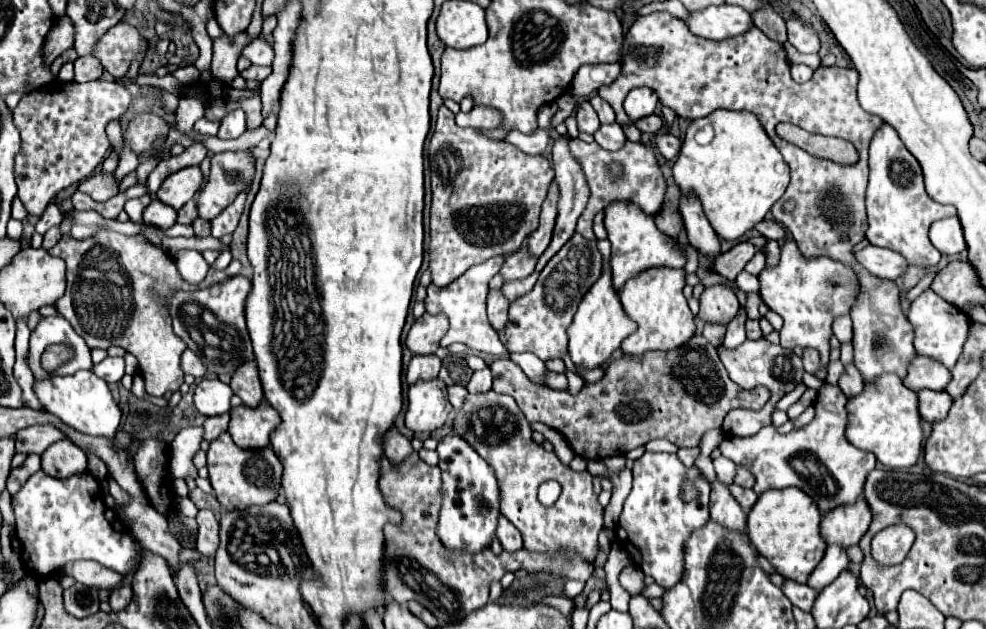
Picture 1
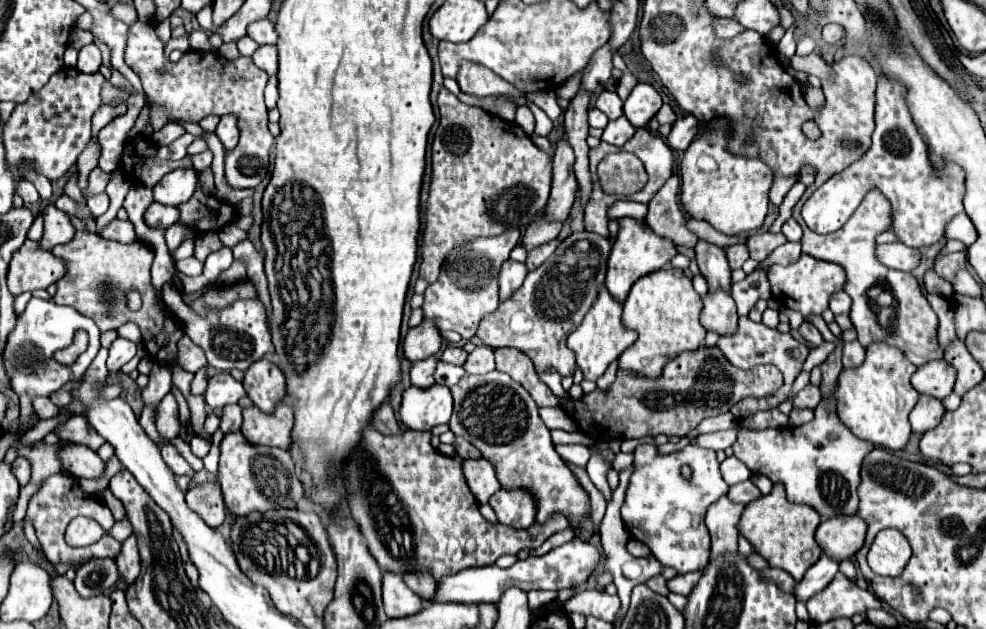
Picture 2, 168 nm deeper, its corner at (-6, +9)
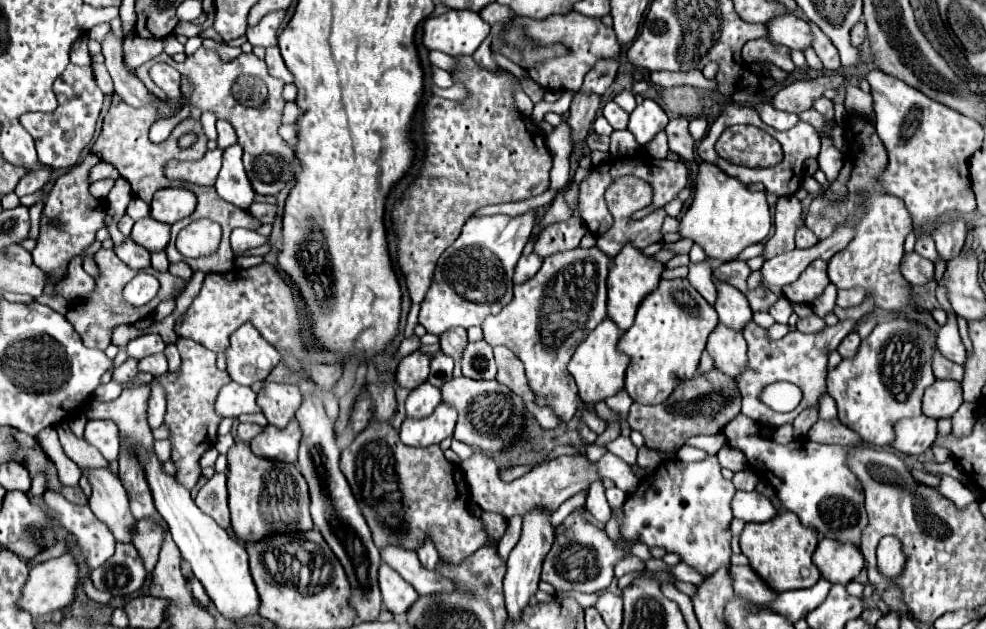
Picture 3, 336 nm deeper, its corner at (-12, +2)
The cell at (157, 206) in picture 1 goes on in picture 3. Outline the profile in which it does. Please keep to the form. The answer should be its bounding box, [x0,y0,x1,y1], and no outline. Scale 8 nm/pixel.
[130,217,170,251]

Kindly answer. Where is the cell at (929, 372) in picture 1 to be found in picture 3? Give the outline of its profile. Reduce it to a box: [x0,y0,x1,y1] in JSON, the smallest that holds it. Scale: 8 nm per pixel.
[922,379,962,419]

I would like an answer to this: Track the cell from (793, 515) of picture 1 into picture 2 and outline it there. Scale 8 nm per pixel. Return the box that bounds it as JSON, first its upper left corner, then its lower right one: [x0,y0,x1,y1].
[738,484,822,582]

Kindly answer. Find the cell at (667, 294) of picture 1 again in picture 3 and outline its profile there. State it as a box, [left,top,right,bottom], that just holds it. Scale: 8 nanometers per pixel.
[618,279,718,405]

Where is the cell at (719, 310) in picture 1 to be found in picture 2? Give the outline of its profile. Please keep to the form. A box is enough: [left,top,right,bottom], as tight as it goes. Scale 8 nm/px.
[700,290,738,336]

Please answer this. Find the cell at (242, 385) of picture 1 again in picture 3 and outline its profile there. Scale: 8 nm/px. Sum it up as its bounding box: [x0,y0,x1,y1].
[258,381,302,429]

